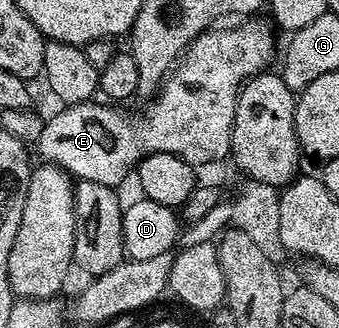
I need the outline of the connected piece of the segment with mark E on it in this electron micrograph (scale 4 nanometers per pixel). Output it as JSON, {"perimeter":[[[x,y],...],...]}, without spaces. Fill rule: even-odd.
{"perimeter":[[[245,18],[237,24],[234,28],[221,28],[225,26],[214,26],[209,29],[209,31],[204,32],[196,36],[194,40],[191,41],[189,47],[181,53],[180,60],[177,61],[172,72],[165,77],[155,99],[152,101],[153,104],[145,112],[145,117],[141,116],[128,116],[125,112],[120,112],[120,107],[110,106],[108,103],[100,102],[90,102],[87,104],[70,104],[68,106],[62,107],[60,110],[62,112],[57,112],[53,117],[48,117],[45,120],[45,125],[43,130],[39,134],[39,138],[35,141],[35,148],[37,152],[41,155],[40,159],[46,164],[53,164],[56,168],[61,168],[64,172],[68,172],[70,177],[76,178],[77,180],[86,180],[87,182],[103,182],[103,186],[108,188],[117,188],[121,186],[121,183],[125,180],[125,175],[130,175],[131,169],[140,164],[144,156],[150,156],[156,152],[166,152],[167,154],[175,154],[179,158],[186,160],[188,164],[194,166],[200,166],[200,164],[209,164],[212,160],[221,160],[230,155],[231,145],[233,142],[233,119],[235,118],[235,106],[237,105],[237,96],[241,93],[241,87],[245,85],[245,81],[249,79],[250,76],[258,76],[261,72],[266,71],[270,67],[269,64],[273,60],[273,32],[269,29],[271,27],[270,21],[257,20],[261,18]]]}

